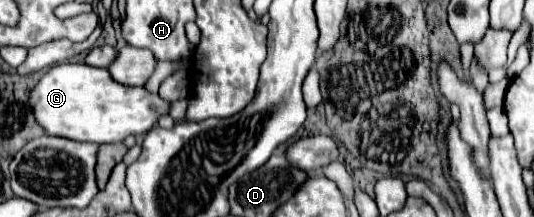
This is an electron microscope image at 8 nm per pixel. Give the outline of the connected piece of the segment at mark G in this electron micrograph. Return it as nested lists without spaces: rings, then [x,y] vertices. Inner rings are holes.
[[[62,63],[50,67],[32,87],[28,103],[34,121],[46,131],[46,135],[98,145],[122,143],[128,135],[146,133],[156,125],[160,115],[168,113],[170,107],[160,95],[148,93],[142,87],[120,85],[108,77],[106,69],[96,69],[84,63]]]

